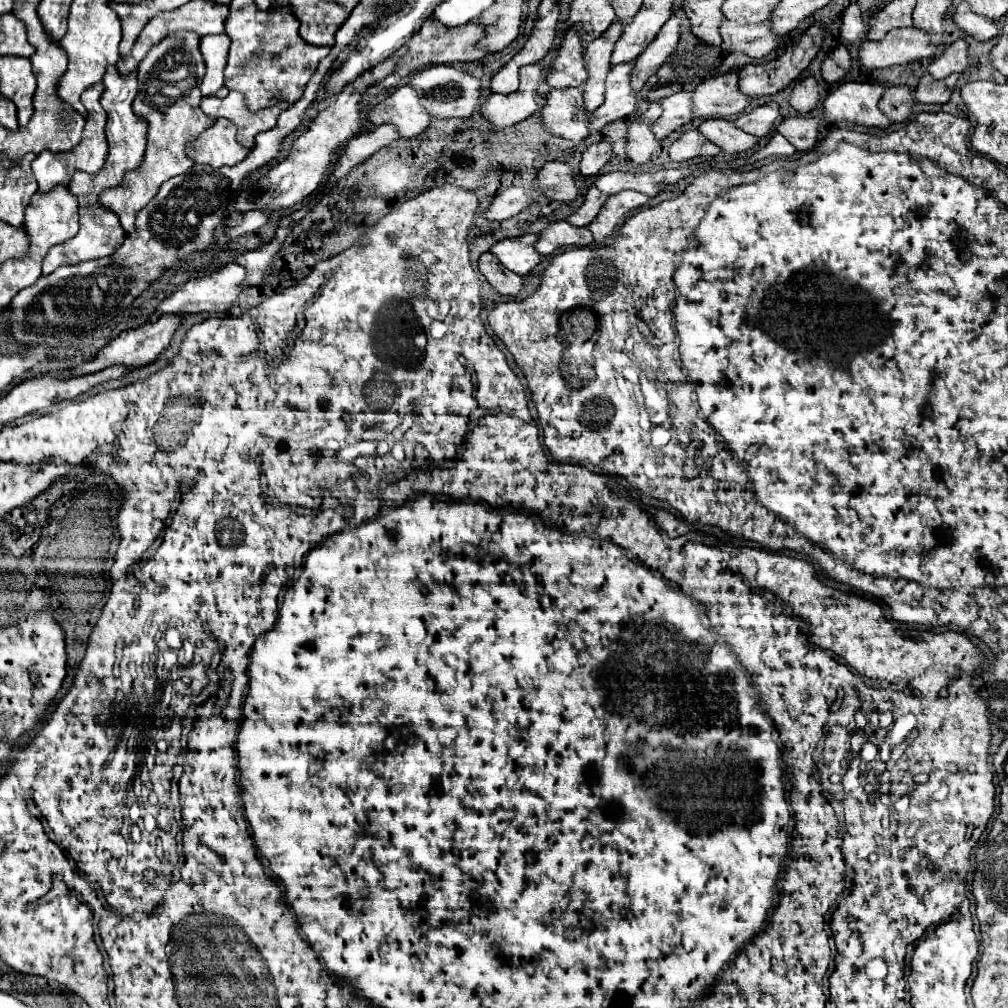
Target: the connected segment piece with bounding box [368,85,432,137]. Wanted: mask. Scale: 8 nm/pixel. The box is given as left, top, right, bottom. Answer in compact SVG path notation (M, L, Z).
M402 85L386 101L378 103L368 119L374 125L394 123L402 137L414 137L430 125L432 115L422 107L418 91L412 85Z

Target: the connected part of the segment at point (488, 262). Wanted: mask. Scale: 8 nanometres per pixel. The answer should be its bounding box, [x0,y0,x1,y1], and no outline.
[478,251,522,297]

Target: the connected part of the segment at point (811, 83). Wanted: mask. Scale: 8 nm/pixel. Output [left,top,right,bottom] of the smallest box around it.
[790,75,822,115]

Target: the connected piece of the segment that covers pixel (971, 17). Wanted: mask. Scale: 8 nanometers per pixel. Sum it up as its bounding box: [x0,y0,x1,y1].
[954,1,998,41]

